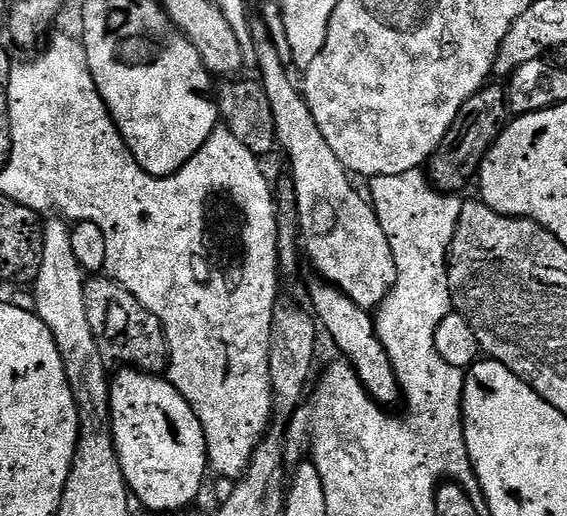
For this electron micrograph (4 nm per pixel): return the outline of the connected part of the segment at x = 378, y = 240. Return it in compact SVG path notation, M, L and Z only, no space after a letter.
M251 22L252 37L254 38L253 62L258 63L260 82L268 97L268 105L272 109L272 121L276 123L277 146L282 147L286 159L290 162L289 178L294 181L296 201L298 202L298 225L300 239L304 244L304 255L321 278L334 287L339 287L356 305L368 312L373 312L385 301L386 295L394 287L396 281L396 261L392 257L390 237L380 229L380 221L376 217L373 206L367 196L362 195L353 187L351 176L344 165L340 165L340 157L332 153L328 141L324 141L324 133L316 125L316 117L312 117L312 109L308 109L305 97L302 96L299 84L290 80L286 72L287 60L276 53L276 45L270 39L270 31L265 22Z

